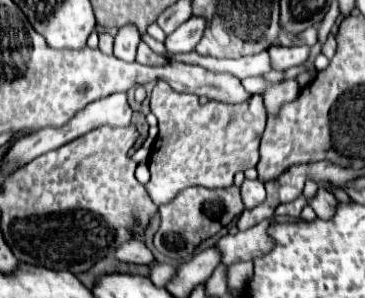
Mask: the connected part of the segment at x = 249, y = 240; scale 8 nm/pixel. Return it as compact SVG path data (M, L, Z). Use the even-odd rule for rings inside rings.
M272 219L262 221L260 225L238 231L236 235L226 235L216 243L218 253L222 253L222 265L232 265L236 261L248 261L252 257L258 257L260 253L266 253L272 249L272 241L266 233Z

